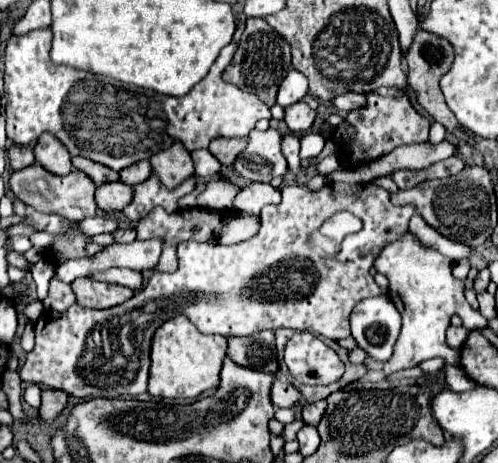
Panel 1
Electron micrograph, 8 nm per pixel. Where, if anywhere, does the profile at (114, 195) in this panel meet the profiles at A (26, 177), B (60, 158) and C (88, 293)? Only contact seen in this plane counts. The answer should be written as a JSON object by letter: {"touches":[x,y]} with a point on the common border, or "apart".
{"A":{"touches":[94,197]},"B":"apart","C":"apart"}

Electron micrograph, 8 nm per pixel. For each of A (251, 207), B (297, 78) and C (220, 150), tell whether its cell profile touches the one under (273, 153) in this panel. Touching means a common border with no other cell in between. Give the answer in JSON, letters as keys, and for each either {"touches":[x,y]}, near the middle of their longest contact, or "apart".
{"A":{"touches":[260,182]},"B":"apart","C":{"touches":[240,152]}}

